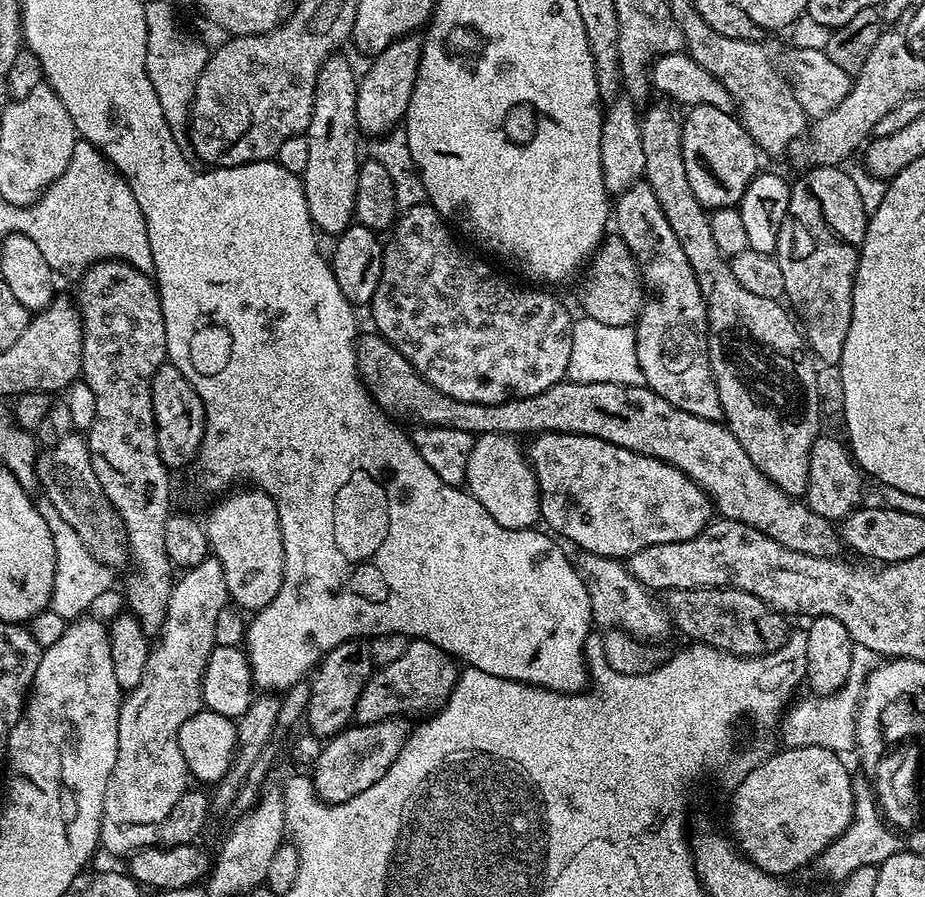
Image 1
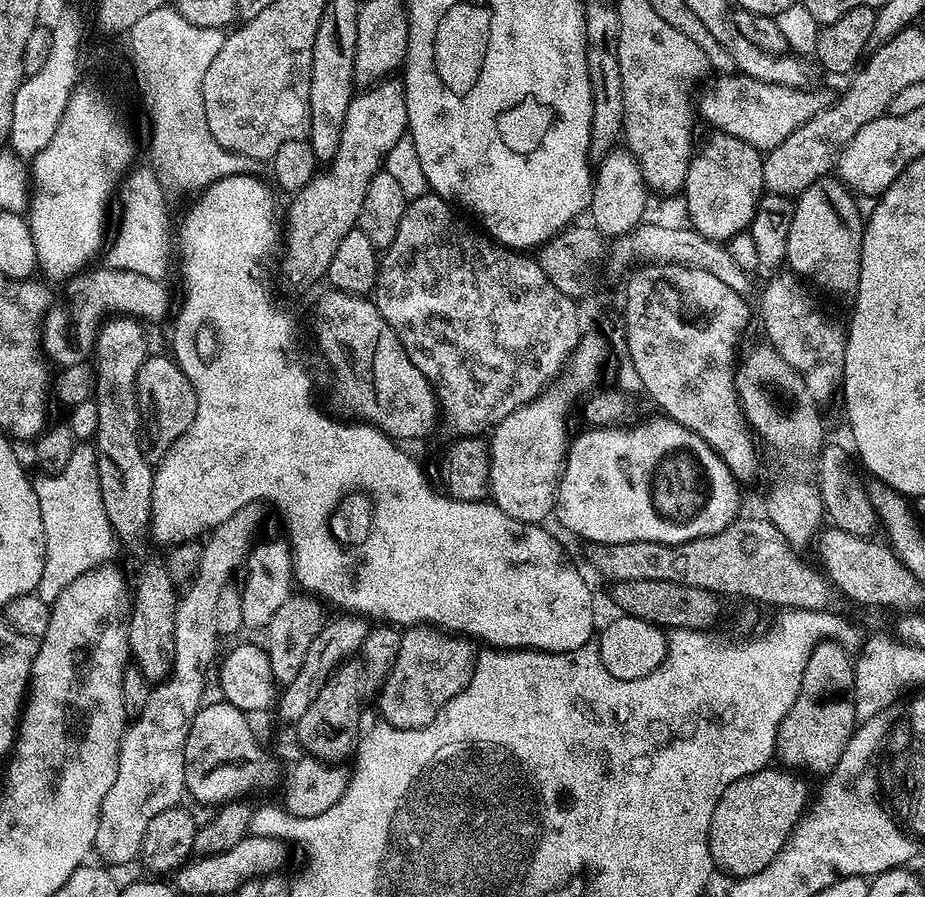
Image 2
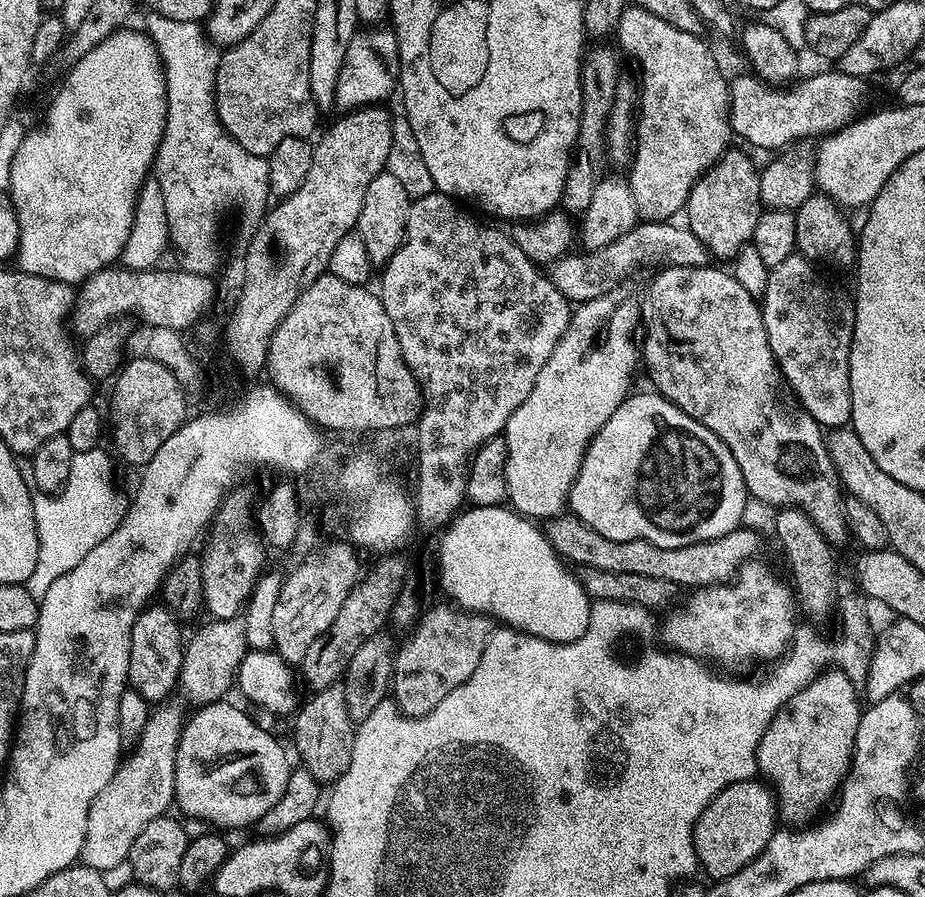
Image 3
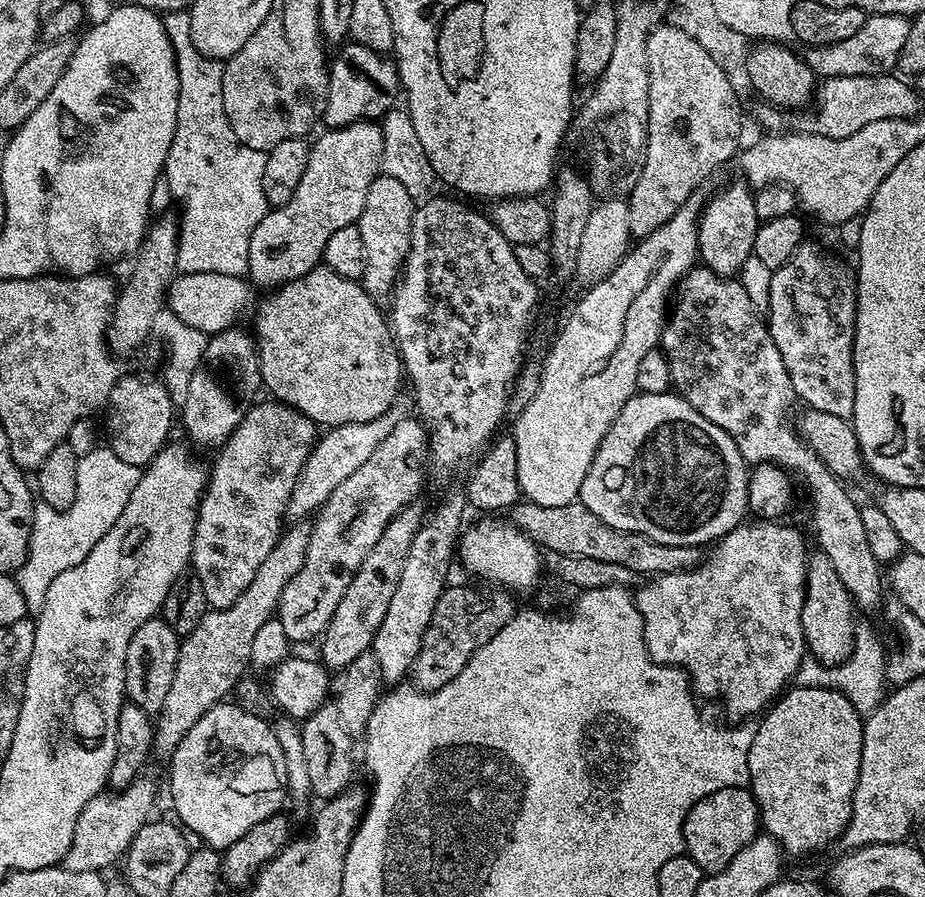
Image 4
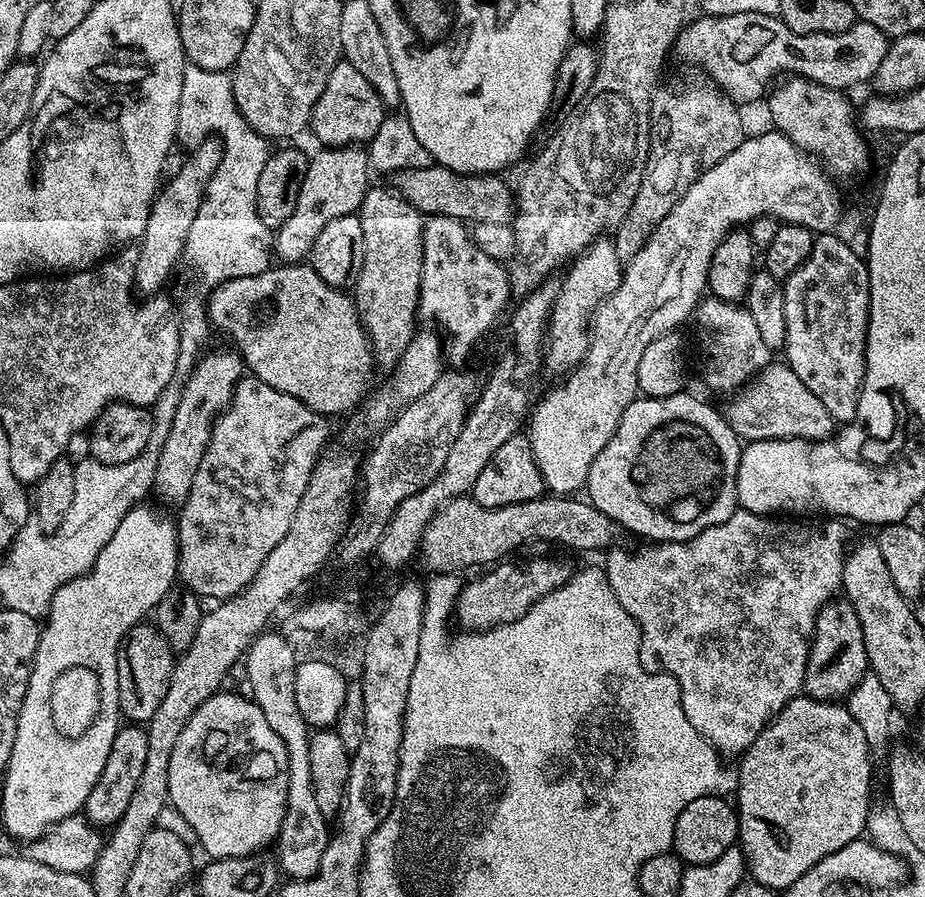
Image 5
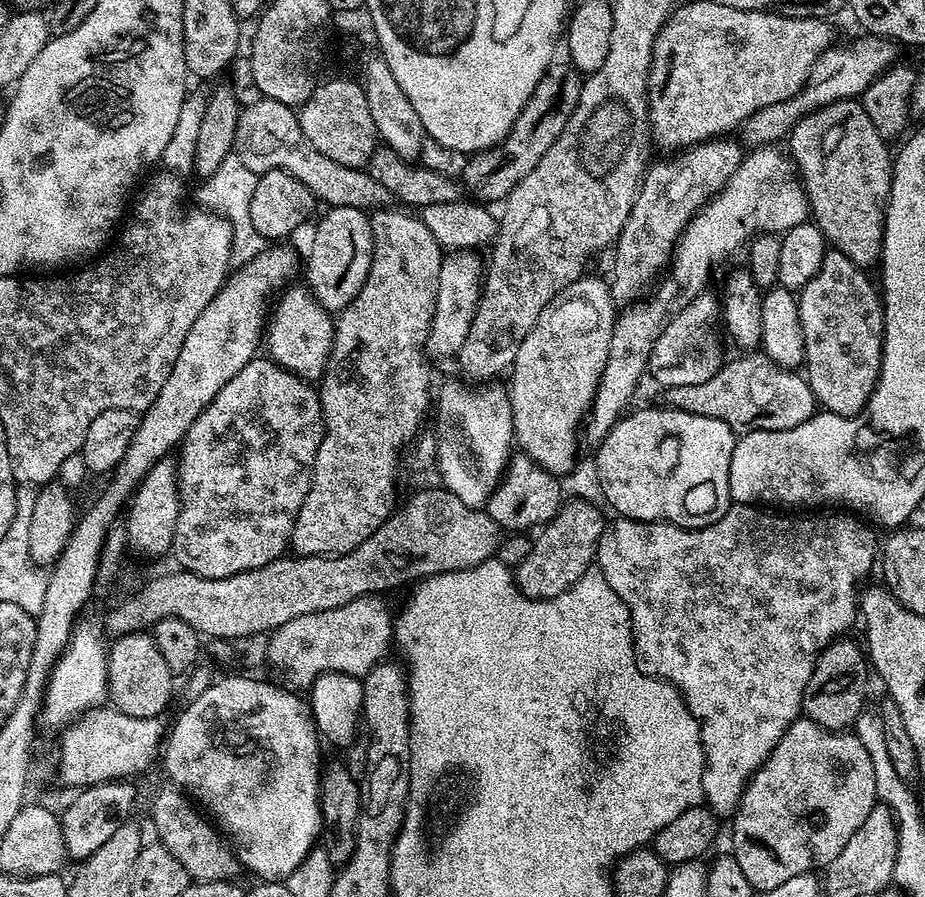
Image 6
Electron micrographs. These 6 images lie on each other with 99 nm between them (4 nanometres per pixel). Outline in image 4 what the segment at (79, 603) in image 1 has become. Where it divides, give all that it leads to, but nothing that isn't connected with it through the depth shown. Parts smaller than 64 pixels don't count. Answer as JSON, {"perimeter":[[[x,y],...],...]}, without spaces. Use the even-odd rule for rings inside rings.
{"perimeter":[[[97,446],[94,450],[90,450],[90,454],[78,459],[78,494],[69,508],[51,508],[43,502],[37,503],[33,507],[28,553],[24,559],[24,565],[17,568],[14,573],[29,613],[40,613],[42,602],[46,598],[46,590],[50,590],[50,582],[54,582],[54,578],[58,578],[58,574],[62,574],[62,570],[71,570],[74,566],[78,566],[78,562],[82,562],[86,558],[86,554],[90,554],[90,550],[94,550],[94,546],[98,546],[102,534],[106,534],[106,530],[110,530],[110,526],[114,526],[114,522],[118,522],[118,514],[122,514],[122,510],[126,510],[126,502],[130,498],[130,494],[134,494],[134,486],[138,486],[141,471],[141,465],[122,462],[122,458],[118,458],[106,446]]]}

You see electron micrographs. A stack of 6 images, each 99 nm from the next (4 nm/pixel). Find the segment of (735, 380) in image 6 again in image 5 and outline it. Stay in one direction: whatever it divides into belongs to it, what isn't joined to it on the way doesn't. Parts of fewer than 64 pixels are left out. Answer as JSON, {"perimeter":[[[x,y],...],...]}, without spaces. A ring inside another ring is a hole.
{"perimeter":[[[770,362],[755,378],[731,397],[726,411],[728,425],[741,441],[826,440],[834,432],[830,410],[790,370],[787,362]]]}

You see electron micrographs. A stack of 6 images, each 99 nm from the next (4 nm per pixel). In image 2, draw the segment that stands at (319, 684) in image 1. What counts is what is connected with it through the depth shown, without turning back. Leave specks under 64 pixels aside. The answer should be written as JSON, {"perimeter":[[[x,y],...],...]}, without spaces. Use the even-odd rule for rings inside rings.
{"perimeter":[[[349,658],[328,675],[322,690],[318,690],[318,698],[310,702],[306,714],[302,714],[302,718],[294,726],[295,739],[299,740],[301,749],[307,755],[315,756],[317,760],[326,759],[334,762],[339,758],[344,758],[340,756],[346,755],[351,750],[352,743],[357,743],[362,732],[360,692],[362,693],[360,661],[356,658]]]}

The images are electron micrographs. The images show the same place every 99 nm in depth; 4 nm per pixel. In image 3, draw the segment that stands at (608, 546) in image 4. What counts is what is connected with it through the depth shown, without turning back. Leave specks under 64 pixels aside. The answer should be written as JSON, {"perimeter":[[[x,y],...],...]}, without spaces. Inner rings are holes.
{"perimeter":[[[571,514],[551,517],[546,524],[546,535],[561,560],[573,565],[581,564],[581,569],[646,574],[647,577],[664,578],[674,582],[684,590],[699,590],[711,588],[713,584],[729,583],[755,557],[752,555],[760,548],[759,534],[747,526],[735,528],[722,538],[703,540],[690,546],[663,548],[645,540],[602,538],[598,530],[586,526],[577,516]]]}

